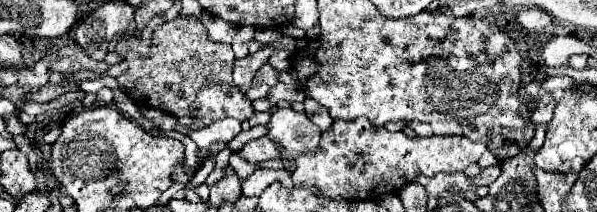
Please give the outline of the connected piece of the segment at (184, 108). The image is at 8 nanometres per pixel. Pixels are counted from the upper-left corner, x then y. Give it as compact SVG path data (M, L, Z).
M177 17L173 21L167 21L163 25L159 25L157 29L153 29L151 35L151 53L147 57L127 51L125 61L129 63L129 69L117 77L119 87L129 95L129 99L137 105L137 107L151 107L151 109L159 109L163 113L175 115L175 117L189 117L191 111L189 107L193 105L199 89L203 87L203 83L207 83L209 79L213 83L233 83L233 61L235 55L231 51L231 45L227 43L215 43L209 39L205 25L195 19L195 17Z

